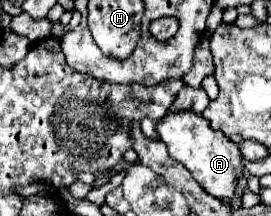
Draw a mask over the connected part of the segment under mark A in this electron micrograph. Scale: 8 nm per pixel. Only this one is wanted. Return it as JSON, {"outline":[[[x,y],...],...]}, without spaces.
{"outline":[[[183,111],[183,113],[167,113],[159,123],[157,123],[157,133],[161,141],[169,147],[169,155],[187,167],[193,175],[193,179],[213,197],[219,199],[233,199],[235,197],[235,183],[237,177],[243,175],[245,165],[243,165],[243,155],[237,145],[233,145],[223,133],[217,133],[211,129],[209,121],[203,119],[201,115],[193,111]]]}

